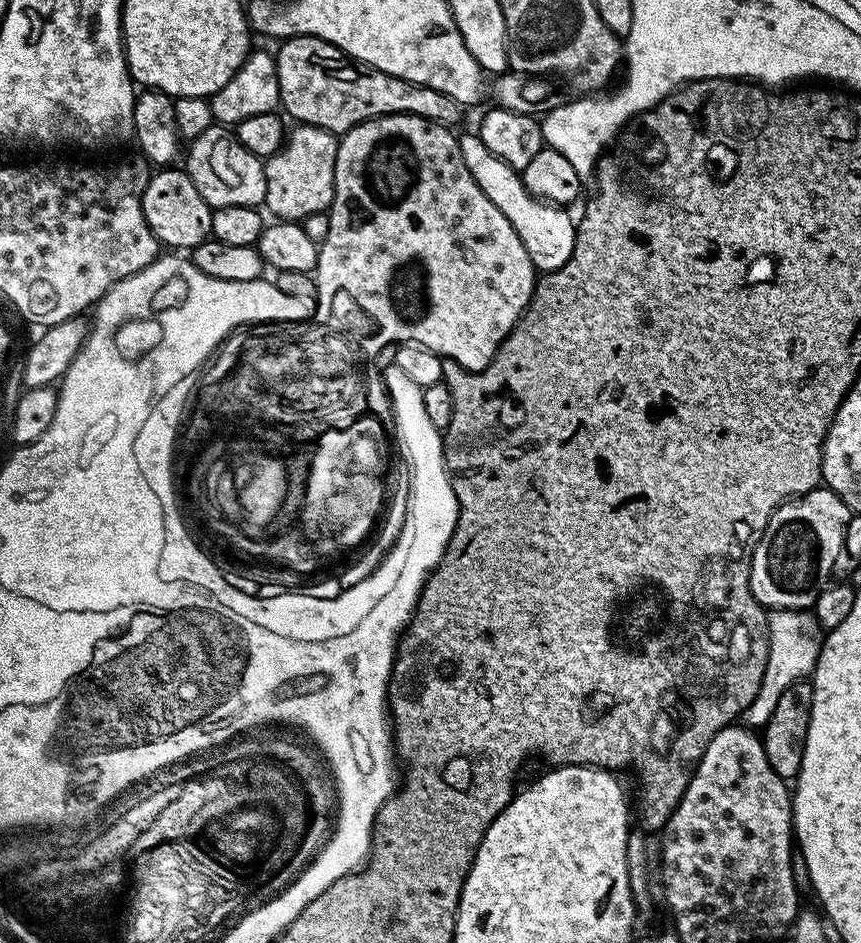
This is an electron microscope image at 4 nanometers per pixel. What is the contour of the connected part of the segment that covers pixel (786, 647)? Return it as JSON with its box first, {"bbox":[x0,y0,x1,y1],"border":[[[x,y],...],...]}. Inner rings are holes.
{"bbox":[742,609,820,728],"border":[[[771,609],[768,612],[768,662],[758,696],[744,712],[742,720],[747,727],[762,728],[782,696],[782,690],[809,677],[815,671],[820,653],[820,627],[815,615],[801,609]]]}

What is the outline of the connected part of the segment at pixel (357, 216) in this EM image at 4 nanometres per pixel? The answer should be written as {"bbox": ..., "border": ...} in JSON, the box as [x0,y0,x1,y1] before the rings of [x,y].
{"bbox":[314,116,538,372],"border":[[[375,116],[372,120],[354,126],[339,137],[340,145],[336,155],[336,173],[334,174],[334,198],[332,207],[328,209],[330,218],[330,234],[318,245],[320,253],[316,263],[314,279],[316,279],[315,319],[329,327],[333,332],[347,333],[352,320],[361,320],[368,324],[368,329],[360,336],[358,348],[361,353],[380,352],[387,344],[391,346],[411,346],[421,344],[431,352],[438,353],[444,360],[452,360],[459,364],[465,372],[482,372],[484,367],[494,358],[500,344],[510,335],[521,314],[528,309],[532,301],[532,291],[536,289],[538,273],[530,262],[530,254],[526,254],[526,245],[522,238],[506,222],[506,214],[482,194],[478,182],[474,182],[474,174],[466,170],[466,161],[462,158],[462,150],[457,133],[451,127],[427,120],[421,116]]]}

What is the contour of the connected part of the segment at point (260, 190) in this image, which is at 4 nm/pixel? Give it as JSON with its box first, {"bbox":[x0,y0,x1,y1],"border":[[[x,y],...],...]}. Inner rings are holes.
{"bbox":[187,126,266,209],"border":[[[213,126],[206,134],[198,134],[196,140],[187,145],[188,177],[198,186],[198,194],[206,198],[212,209],[222,206],[260,206],[266,194],[266,174],[264,160],[256,156],[237,138],[235,131],[228,126]]]}

